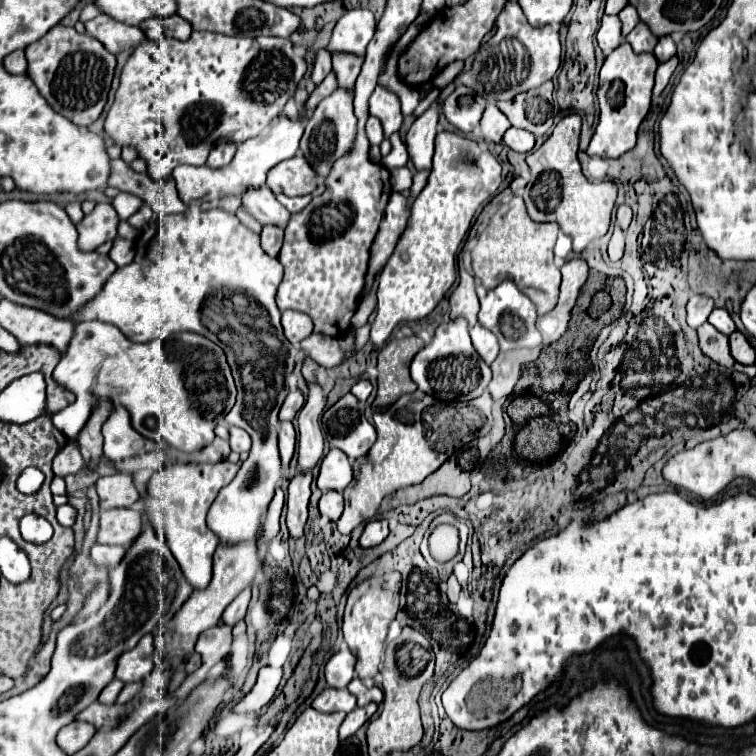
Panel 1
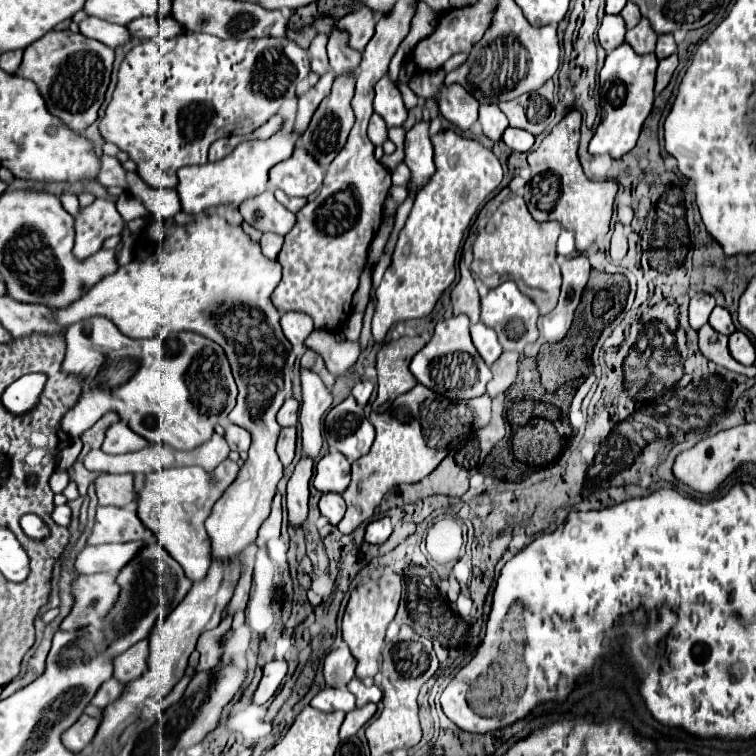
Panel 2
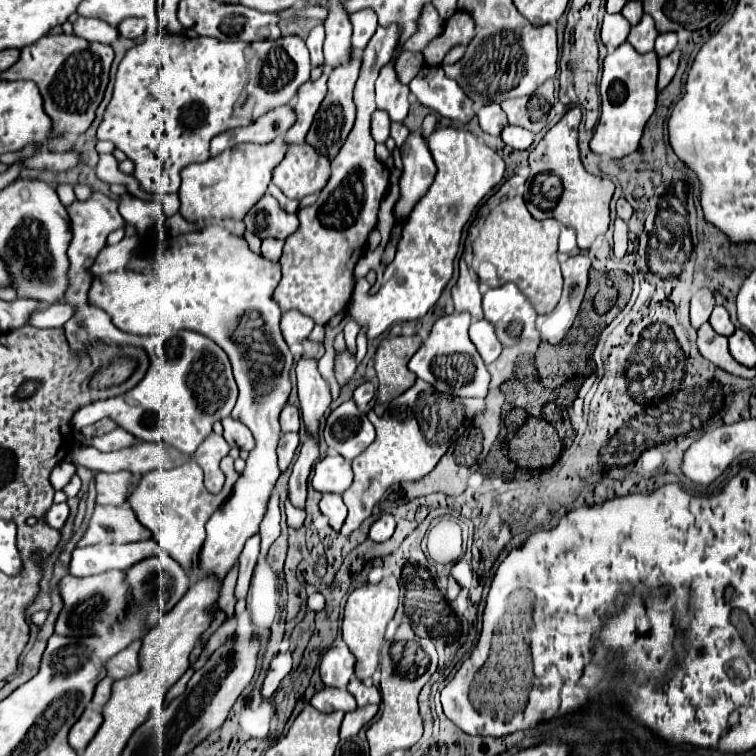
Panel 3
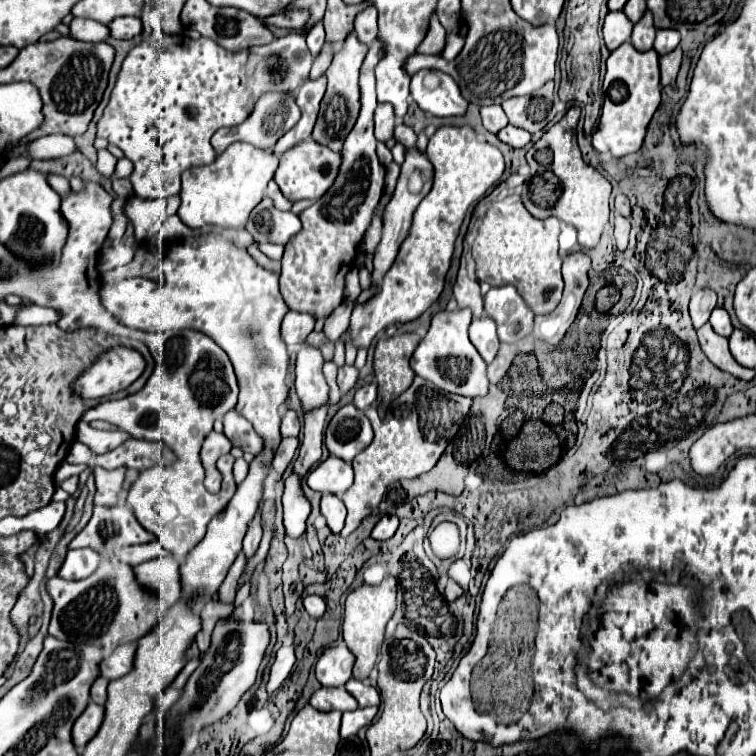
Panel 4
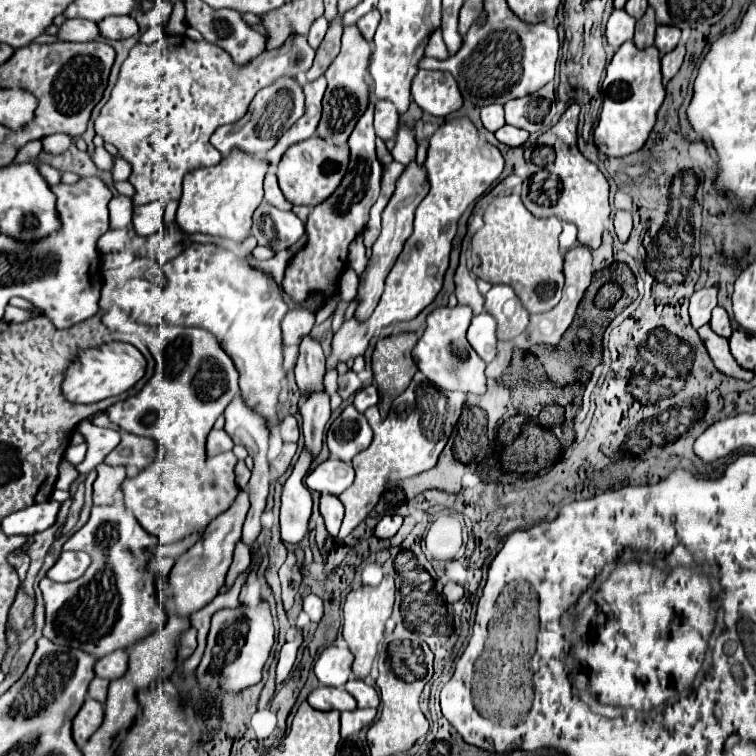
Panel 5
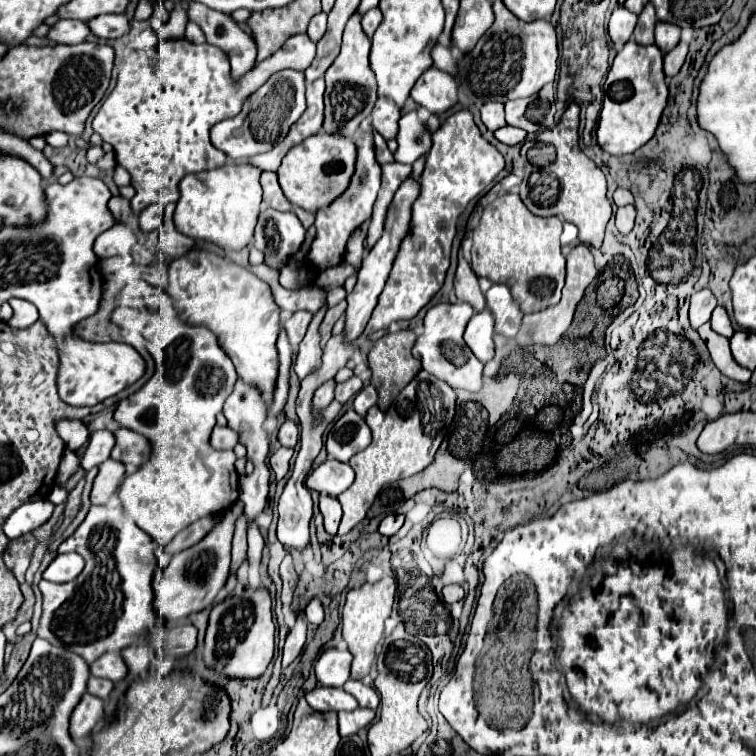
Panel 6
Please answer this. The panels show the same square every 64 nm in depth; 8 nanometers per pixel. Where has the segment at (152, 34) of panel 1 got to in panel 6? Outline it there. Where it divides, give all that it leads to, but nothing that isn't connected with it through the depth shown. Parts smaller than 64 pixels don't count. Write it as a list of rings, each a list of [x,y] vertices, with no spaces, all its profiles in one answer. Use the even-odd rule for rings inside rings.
[[[106,14],[88,22],[90,30],[98,38],[122,38],[130,32],[130,20],[124,14]]]

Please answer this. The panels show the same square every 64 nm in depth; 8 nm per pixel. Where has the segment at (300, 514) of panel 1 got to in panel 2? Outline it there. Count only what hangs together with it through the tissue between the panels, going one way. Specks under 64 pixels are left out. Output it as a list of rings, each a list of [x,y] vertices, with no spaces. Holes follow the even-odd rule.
[[[300,458],[294,468],[292,478],[288,480],[288,524],[292,528],[300,528],[308,516],[308,496],[310,496],[310,478],[312,478],[314,462],[308,458]]]

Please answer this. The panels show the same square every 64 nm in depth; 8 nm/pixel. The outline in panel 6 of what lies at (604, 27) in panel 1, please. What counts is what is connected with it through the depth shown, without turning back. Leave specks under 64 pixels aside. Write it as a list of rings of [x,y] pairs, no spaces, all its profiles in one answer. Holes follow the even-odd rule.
[[[618,6],[618,8],[612,12],[610,24],[608,24],[608,34],[610,34],[610,40],[614,42],[614,46],[616,46],[618,50],[632,38],[636,20],[638,20],[638,16],[632,14],[632,12],[628,12],[624,6]]]

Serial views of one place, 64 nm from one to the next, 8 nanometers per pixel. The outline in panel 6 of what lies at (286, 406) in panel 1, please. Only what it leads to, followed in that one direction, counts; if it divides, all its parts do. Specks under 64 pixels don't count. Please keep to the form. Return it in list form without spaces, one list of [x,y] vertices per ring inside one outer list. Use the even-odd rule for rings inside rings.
[[[286,420],[282,426],[280,426],[280,432],[278,432],[278,440],[282,446],[290,446],[294,448],[296,442],[298,442],[298,434],[300,430],[296,428],[296,424],[292,420]]]

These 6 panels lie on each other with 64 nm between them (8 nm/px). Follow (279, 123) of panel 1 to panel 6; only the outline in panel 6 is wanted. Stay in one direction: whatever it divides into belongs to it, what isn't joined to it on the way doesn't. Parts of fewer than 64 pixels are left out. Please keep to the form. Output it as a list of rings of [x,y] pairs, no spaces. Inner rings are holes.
[[[226,162],[224,166],[208,172],[188,174],[180,182],[180,200],[176,202],[174,224],[176,228],[200,240],[210,240],[220,248],[240,250],[250,244],[262,202],[260,186],[262,170],[248,162]]]

